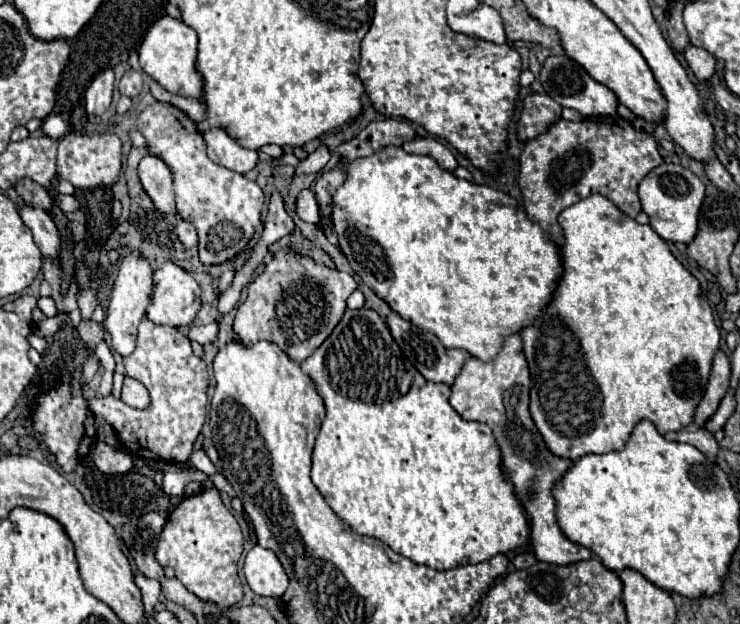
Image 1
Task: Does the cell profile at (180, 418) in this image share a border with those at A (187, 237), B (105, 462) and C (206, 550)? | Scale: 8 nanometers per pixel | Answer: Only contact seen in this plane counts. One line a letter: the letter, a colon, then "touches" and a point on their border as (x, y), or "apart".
A: apart
B: touches (128, 452)
C: apart

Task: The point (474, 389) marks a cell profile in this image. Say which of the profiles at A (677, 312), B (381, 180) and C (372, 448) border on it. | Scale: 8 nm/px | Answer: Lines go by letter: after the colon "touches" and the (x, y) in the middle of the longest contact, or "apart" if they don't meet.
A: touches (529, 409)
B: touches (499, 349)
C: touches (501, 458)

